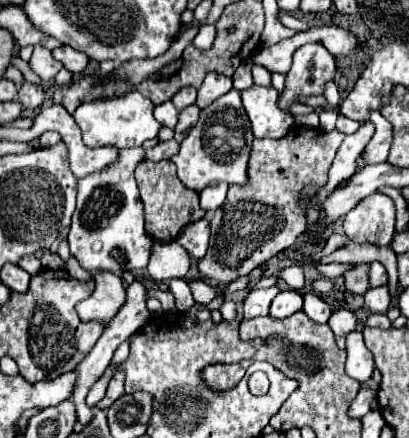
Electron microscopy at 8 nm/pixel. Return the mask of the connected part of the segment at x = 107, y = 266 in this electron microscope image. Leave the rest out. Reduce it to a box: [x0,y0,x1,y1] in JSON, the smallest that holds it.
[68,148,154,272]

